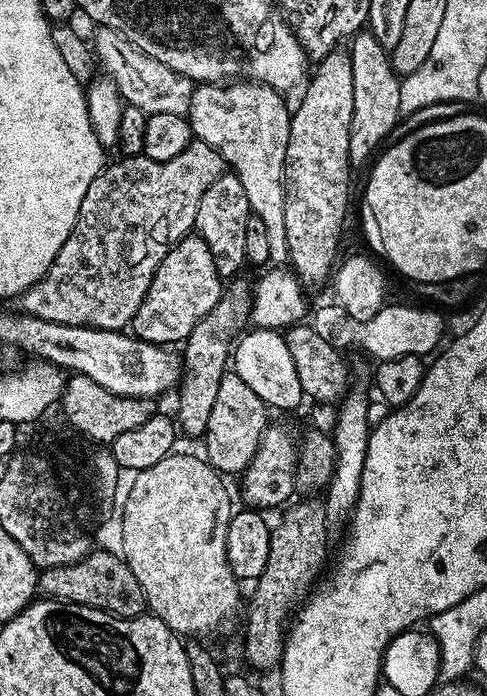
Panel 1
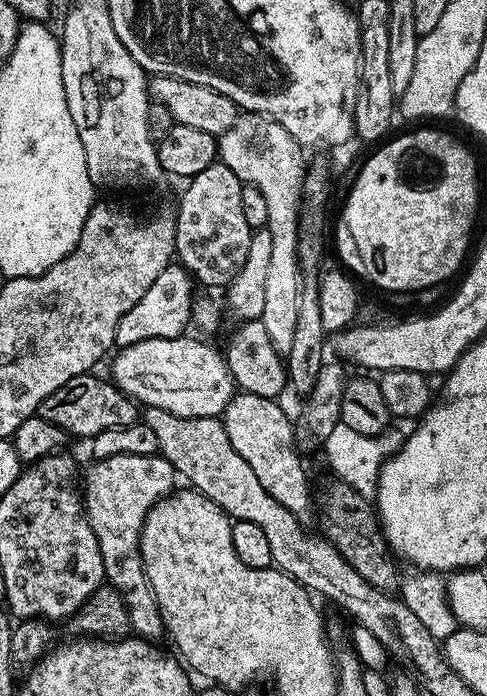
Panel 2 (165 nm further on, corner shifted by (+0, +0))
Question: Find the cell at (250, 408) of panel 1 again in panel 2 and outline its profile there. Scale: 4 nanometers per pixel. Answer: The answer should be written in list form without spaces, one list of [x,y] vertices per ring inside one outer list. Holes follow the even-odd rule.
[[[237,391],[232,401],[224,407],[222,423],[230,438],[230,446],[246,458],[250,470],[254,470],[258,482],[294,518],[308,522],[314,516],[314,492],[308,489],[308,476],[304,473],[304,464],[296,453],[296,432],[292,429],[292,420],[284,413],[284,408],[273,397],[259,396],[253,392]]]

